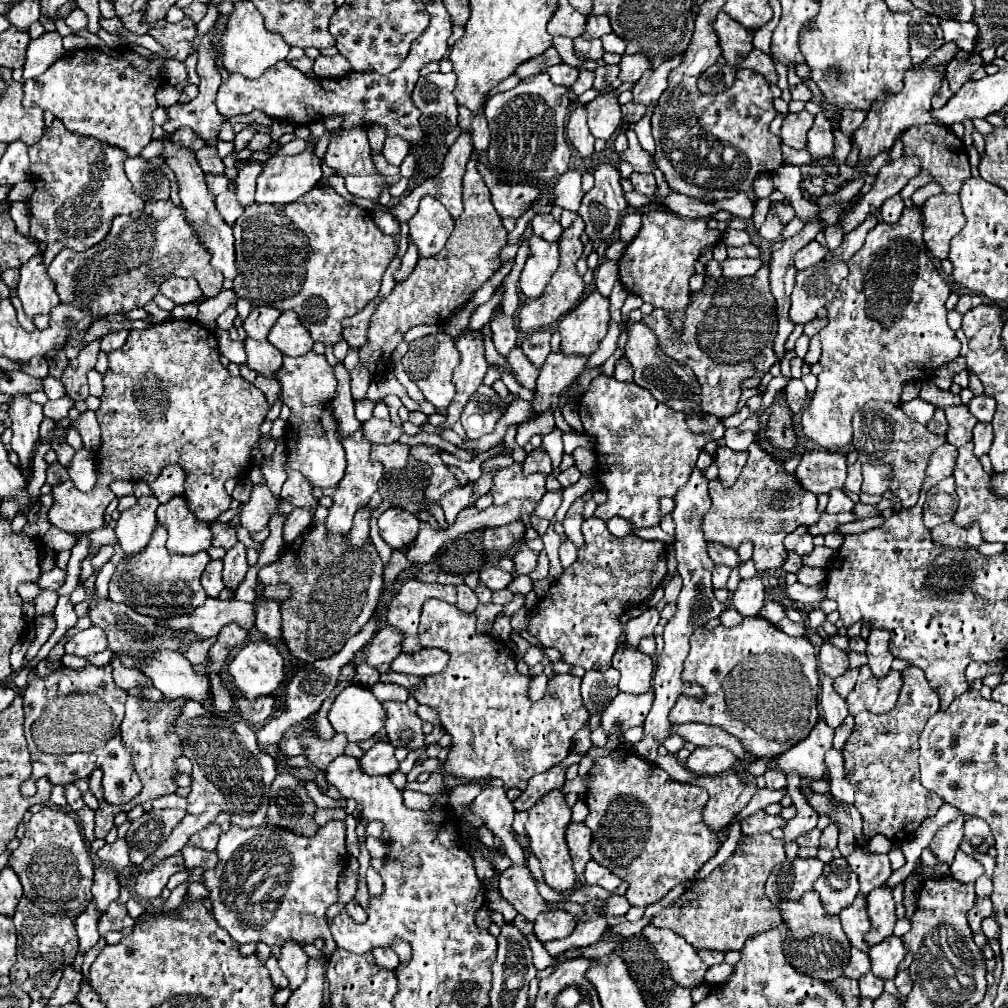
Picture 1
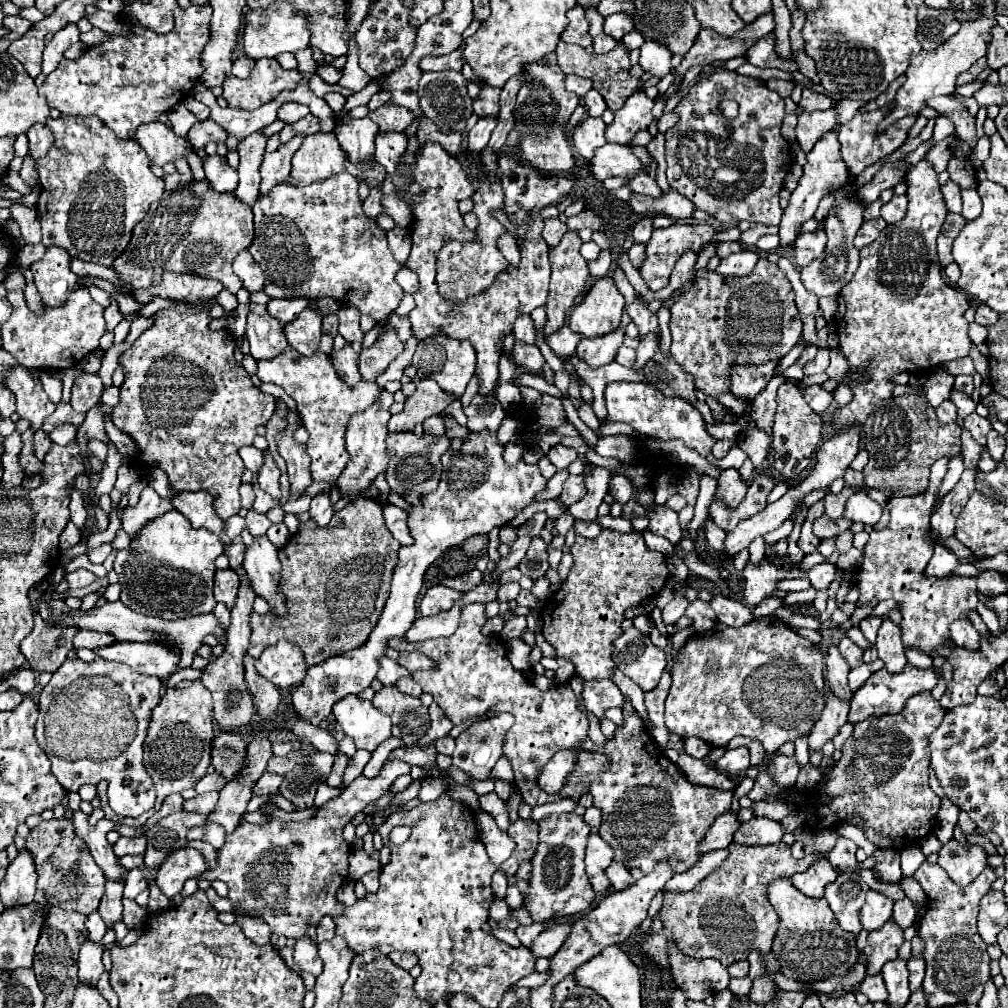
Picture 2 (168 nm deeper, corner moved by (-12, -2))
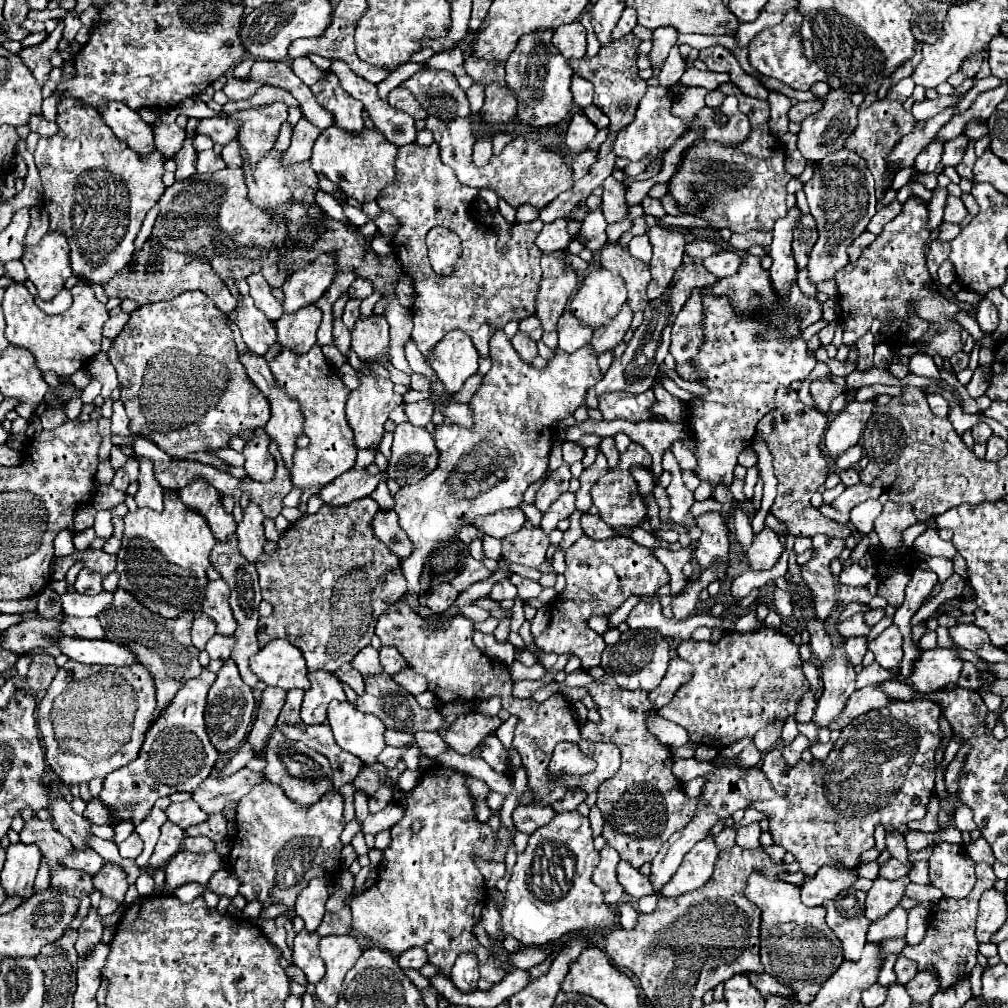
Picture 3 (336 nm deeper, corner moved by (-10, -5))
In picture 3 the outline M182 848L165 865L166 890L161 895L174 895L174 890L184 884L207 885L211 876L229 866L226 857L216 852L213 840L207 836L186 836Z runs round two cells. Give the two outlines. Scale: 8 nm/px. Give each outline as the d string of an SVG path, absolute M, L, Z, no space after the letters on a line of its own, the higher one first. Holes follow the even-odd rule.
M186 836L184 839L182 848L190 852L211 852L216 846L216 843L207 836Z
M181 848L164 867L166 890L161 895L172 896L174 890L189 882L207 885L217 870L228 866L226 857L216 850L195 853Z

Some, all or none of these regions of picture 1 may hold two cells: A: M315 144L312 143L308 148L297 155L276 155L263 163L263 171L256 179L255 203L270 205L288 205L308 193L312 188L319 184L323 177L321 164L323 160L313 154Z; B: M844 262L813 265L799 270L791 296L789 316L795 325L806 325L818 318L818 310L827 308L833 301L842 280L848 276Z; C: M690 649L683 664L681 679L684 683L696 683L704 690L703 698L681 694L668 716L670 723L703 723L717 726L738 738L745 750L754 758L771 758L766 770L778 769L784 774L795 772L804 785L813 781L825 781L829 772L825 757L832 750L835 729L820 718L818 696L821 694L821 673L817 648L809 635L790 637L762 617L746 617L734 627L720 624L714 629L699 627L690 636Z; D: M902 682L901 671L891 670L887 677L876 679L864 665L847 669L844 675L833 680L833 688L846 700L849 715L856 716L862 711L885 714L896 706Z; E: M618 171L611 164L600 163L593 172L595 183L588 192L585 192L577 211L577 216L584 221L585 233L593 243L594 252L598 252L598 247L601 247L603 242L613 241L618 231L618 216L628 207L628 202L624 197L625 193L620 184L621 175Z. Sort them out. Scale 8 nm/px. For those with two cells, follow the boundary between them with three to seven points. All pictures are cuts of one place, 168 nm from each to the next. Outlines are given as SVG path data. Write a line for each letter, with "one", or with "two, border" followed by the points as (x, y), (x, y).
A: one
B: one
C: two, border (819, 717), (810, 732), (803, 739), (790, 749), (771, 758)
D: two, border (859, 669), (854, 686), (846, 699)
E: one

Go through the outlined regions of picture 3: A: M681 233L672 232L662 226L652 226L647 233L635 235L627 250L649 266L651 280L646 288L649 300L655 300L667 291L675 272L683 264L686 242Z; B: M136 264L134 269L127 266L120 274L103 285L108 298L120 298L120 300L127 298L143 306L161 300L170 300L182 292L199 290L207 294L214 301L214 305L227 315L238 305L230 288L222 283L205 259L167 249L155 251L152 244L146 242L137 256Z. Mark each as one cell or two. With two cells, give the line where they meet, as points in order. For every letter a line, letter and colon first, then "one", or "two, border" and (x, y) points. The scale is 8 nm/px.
A: two, border (647, 233), (652, 250), (647, 264)
B: one

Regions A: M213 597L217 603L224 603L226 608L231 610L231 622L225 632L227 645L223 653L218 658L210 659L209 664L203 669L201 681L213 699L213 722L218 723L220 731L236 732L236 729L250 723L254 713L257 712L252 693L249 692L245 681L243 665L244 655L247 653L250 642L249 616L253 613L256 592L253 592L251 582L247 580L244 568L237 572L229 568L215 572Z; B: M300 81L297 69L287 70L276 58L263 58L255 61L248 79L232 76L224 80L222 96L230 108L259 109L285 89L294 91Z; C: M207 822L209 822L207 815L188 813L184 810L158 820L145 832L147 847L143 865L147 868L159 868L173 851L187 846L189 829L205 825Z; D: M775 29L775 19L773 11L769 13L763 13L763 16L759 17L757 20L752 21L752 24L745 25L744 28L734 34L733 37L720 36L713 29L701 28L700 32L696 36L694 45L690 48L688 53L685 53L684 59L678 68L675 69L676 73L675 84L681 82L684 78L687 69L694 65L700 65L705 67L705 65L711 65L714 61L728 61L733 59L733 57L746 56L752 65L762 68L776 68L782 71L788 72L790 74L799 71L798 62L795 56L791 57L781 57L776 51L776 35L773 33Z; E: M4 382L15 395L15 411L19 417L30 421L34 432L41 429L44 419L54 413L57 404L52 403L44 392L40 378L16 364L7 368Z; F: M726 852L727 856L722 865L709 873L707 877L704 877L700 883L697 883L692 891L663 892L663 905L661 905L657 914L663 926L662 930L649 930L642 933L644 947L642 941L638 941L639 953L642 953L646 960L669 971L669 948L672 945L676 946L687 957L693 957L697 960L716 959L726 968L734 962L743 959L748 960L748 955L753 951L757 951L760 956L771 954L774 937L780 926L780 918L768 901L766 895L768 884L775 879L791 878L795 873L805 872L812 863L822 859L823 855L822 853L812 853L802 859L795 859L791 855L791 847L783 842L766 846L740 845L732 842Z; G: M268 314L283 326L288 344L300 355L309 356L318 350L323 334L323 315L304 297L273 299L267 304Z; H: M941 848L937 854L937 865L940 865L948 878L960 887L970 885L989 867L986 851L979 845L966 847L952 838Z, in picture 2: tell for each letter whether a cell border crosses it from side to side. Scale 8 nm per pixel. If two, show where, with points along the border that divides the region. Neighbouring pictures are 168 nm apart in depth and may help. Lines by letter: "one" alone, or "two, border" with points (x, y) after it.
A: two, border (237, 572), (240, 577), (240, 584), (231, 610)
B: one
C: one
D: two, border (772, 32), (764, 34), (745, 55)
E: one
F: one
G: two, border (309, 306), (306, 306), (283, 326)
H: one

